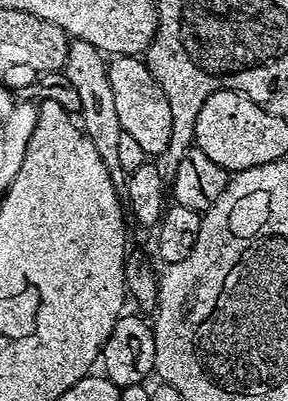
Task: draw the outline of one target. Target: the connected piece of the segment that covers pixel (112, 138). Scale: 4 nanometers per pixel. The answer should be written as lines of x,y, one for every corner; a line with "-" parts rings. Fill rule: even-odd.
72,39
68,45
68,56
62,74
70,77
74,90
82,101
82,109
78,116
79,126
94,145
94,149
98,149
98,157
102,157
102,165
106,165
117,195
126,196
128,174
122,169
118,158
118,137
121,133
118,108
114,105
114,93
110,90
108,63
104,52
87,43
85,39

